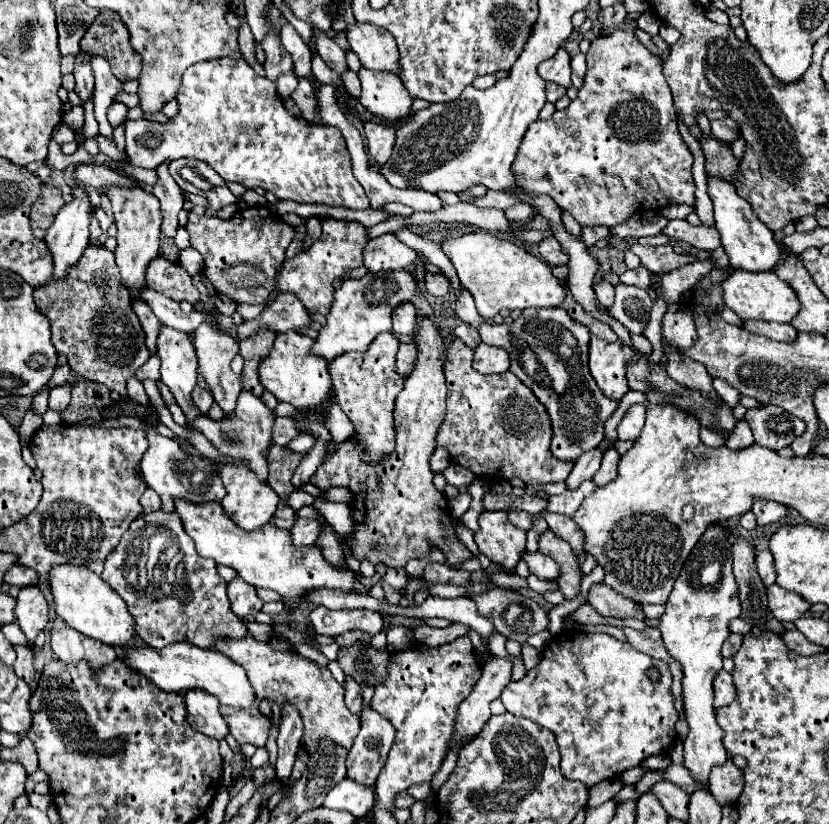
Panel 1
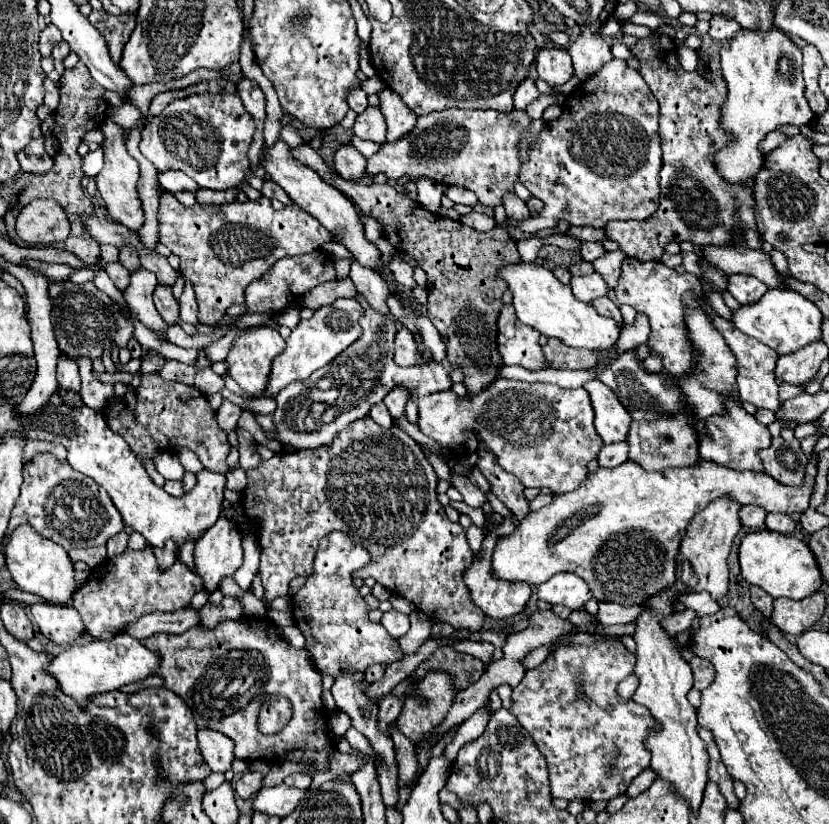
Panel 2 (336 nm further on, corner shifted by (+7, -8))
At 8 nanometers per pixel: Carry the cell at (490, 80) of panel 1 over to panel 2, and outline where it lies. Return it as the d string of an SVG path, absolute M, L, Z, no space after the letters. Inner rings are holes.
M531 78L523 80L523 84L519 84L513 100L515 100L515 110L523 110L527 104L531 104L533 100L537 100L539 90L535 88L535 82Z

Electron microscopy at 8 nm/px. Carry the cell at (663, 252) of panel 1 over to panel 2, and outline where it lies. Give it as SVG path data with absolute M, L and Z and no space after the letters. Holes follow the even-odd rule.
M581 242L579 244L579 252L581 252L581 258L589 260L589 262L593 262L599 256L605 254L605 250L603 250L603 246L599 242Z

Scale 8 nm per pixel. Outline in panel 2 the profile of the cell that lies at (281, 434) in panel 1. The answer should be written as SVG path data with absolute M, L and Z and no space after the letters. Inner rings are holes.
M237 428L237 438L239 438L239 454L241 454L241 456L239 456L239 466L241 466L243 470L257 468L259 462L261 462L261 458L259 458L259 454L257 454L255 448L253 448L253 444L255 444L253 436L251 436L247 430Z

